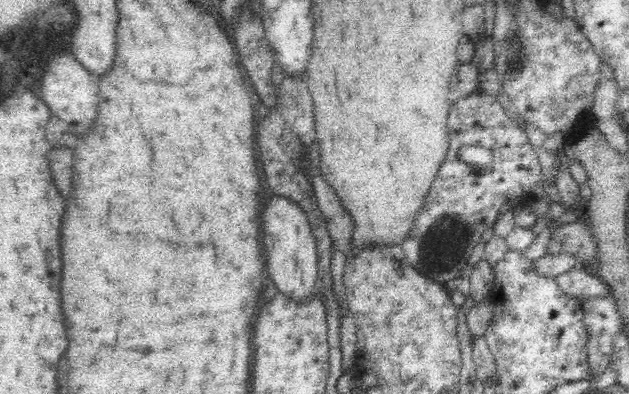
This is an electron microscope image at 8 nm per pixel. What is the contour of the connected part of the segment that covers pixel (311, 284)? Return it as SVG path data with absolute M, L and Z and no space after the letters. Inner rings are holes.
M273 196L261 213L263 221L263 245L265 245L265 276L273 280L277 293L293 302L306 302L317 295L315 282L318 280L316 241L307 216L301 207L289 198Z

